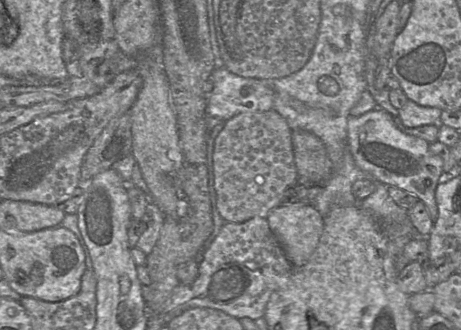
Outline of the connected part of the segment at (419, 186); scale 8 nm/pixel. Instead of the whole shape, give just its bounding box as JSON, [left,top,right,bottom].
[347,108,445,223]

